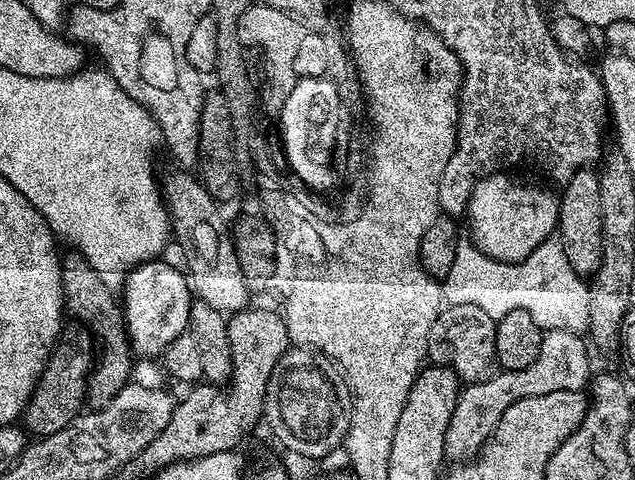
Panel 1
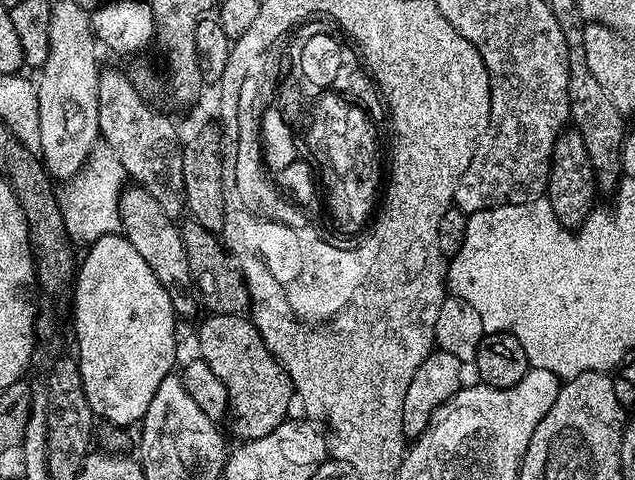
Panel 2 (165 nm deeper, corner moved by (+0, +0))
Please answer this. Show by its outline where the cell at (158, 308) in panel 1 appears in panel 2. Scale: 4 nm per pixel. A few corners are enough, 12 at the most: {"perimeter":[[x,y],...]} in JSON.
{"perimeter":[[122,234],[74,277],[74,357],[96,418],[139,425],[178,317]]}

